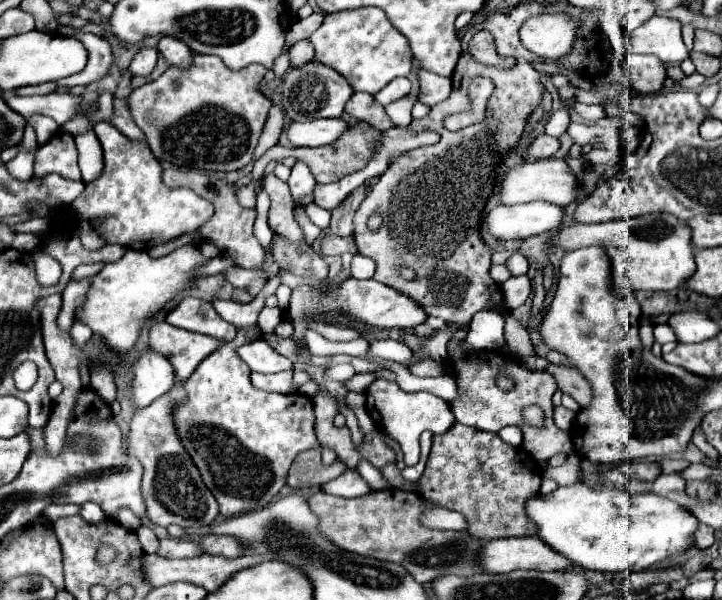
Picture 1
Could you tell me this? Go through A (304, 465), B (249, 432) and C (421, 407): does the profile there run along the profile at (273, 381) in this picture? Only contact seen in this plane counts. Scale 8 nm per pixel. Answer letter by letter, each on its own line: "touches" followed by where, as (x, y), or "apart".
A: apart
B: touches (266, 390)
C: apart

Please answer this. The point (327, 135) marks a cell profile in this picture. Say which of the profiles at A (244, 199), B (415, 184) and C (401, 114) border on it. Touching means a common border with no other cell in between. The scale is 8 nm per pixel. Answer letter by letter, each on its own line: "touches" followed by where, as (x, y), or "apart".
A: touches (324, 144)
B: apart
C: apart

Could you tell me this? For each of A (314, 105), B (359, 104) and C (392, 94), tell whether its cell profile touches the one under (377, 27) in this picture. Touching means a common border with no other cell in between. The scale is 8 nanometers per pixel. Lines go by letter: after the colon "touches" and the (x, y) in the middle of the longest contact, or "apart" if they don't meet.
A: touches (337, 72)
B: touches (365, 92)
C: touches (389, 82)

